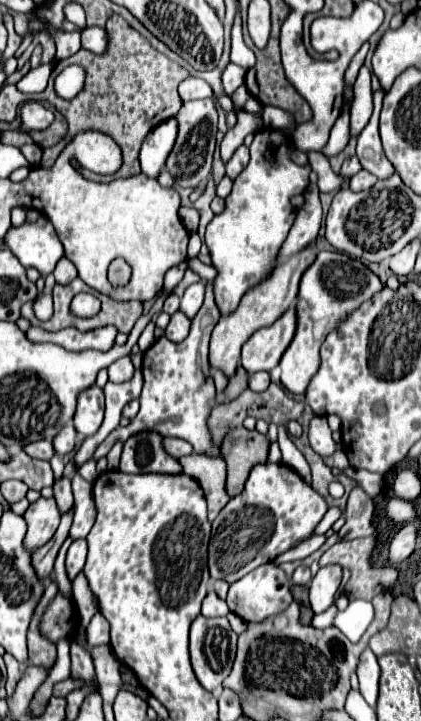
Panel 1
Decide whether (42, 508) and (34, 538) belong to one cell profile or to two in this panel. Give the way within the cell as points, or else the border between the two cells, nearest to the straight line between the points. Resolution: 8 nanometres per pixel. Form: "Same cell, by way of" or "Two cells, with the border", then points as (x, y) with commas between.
Same cell, by way of (34, 523)

